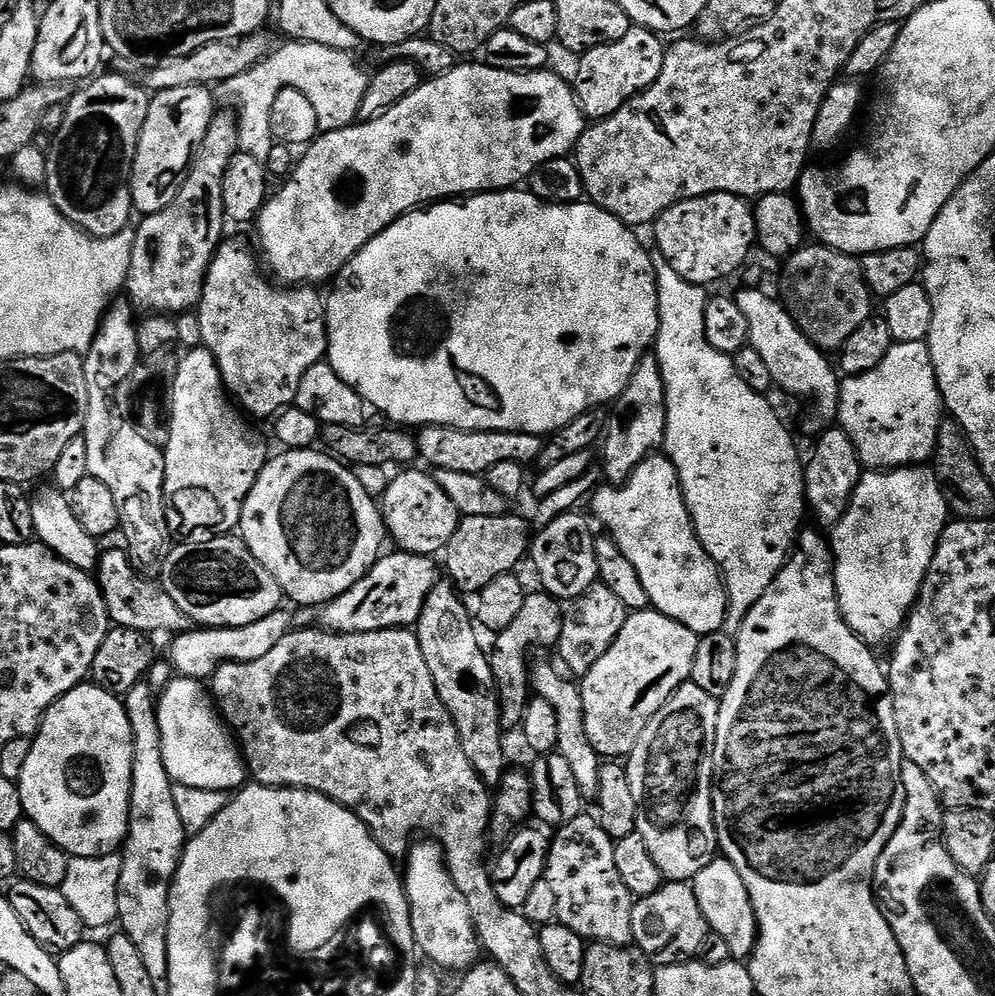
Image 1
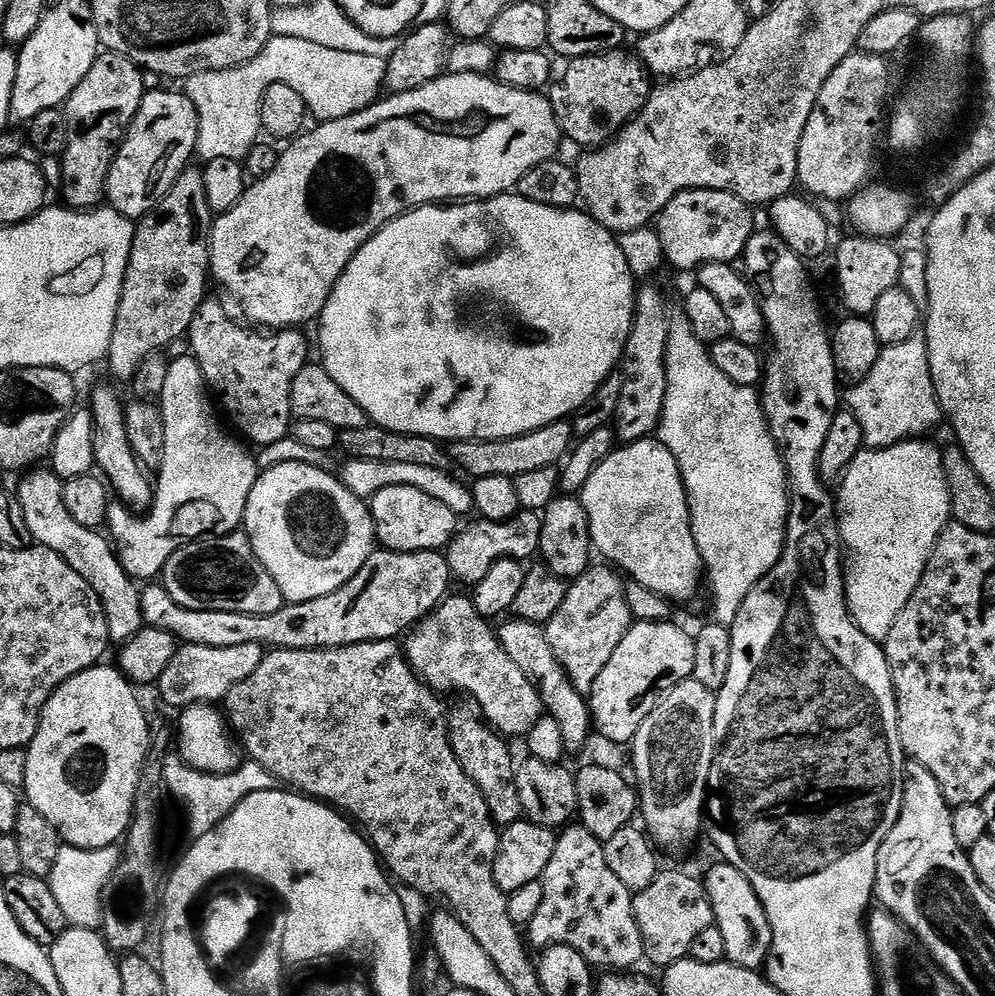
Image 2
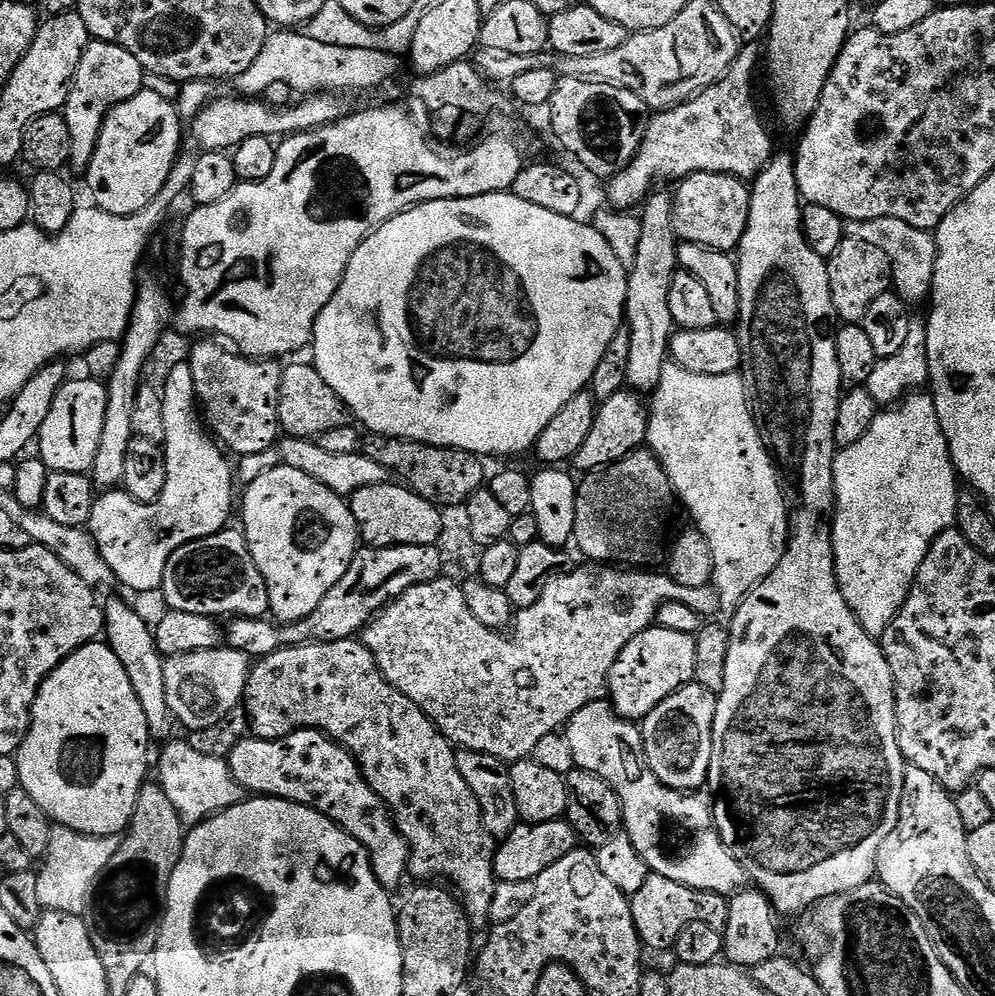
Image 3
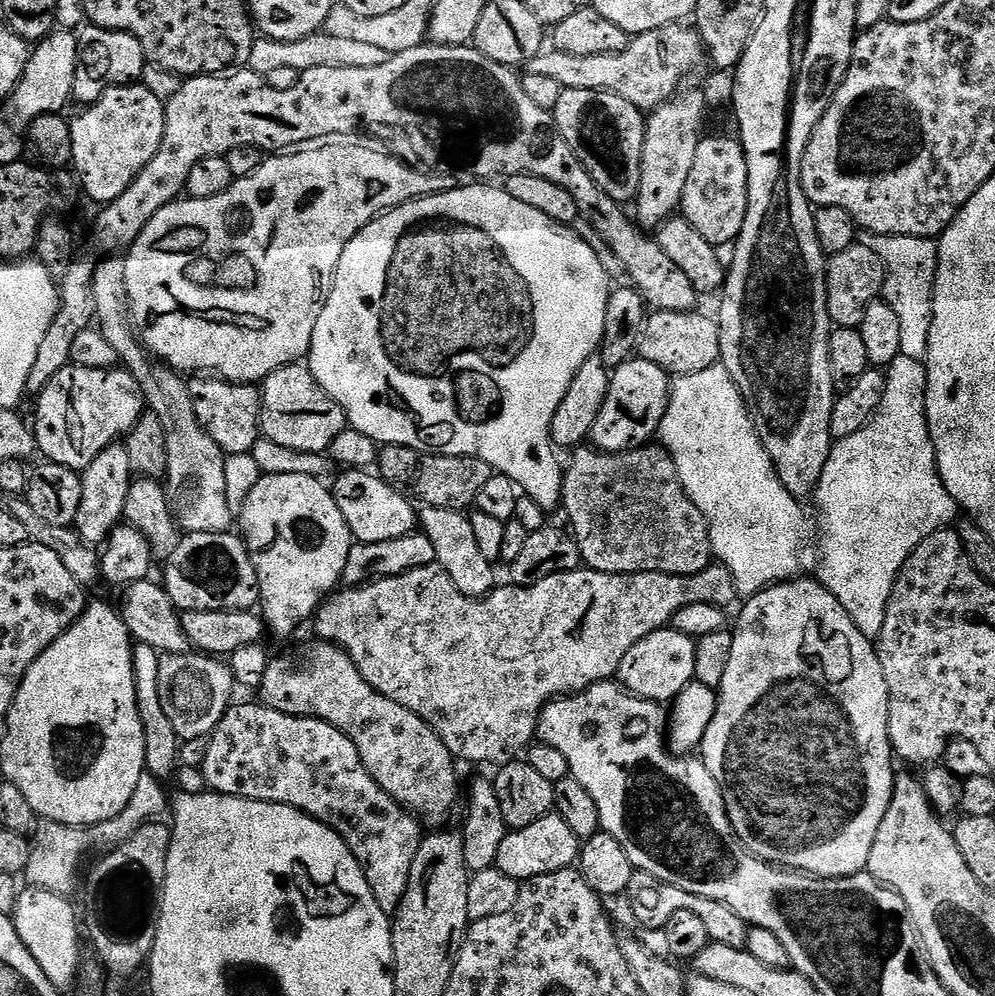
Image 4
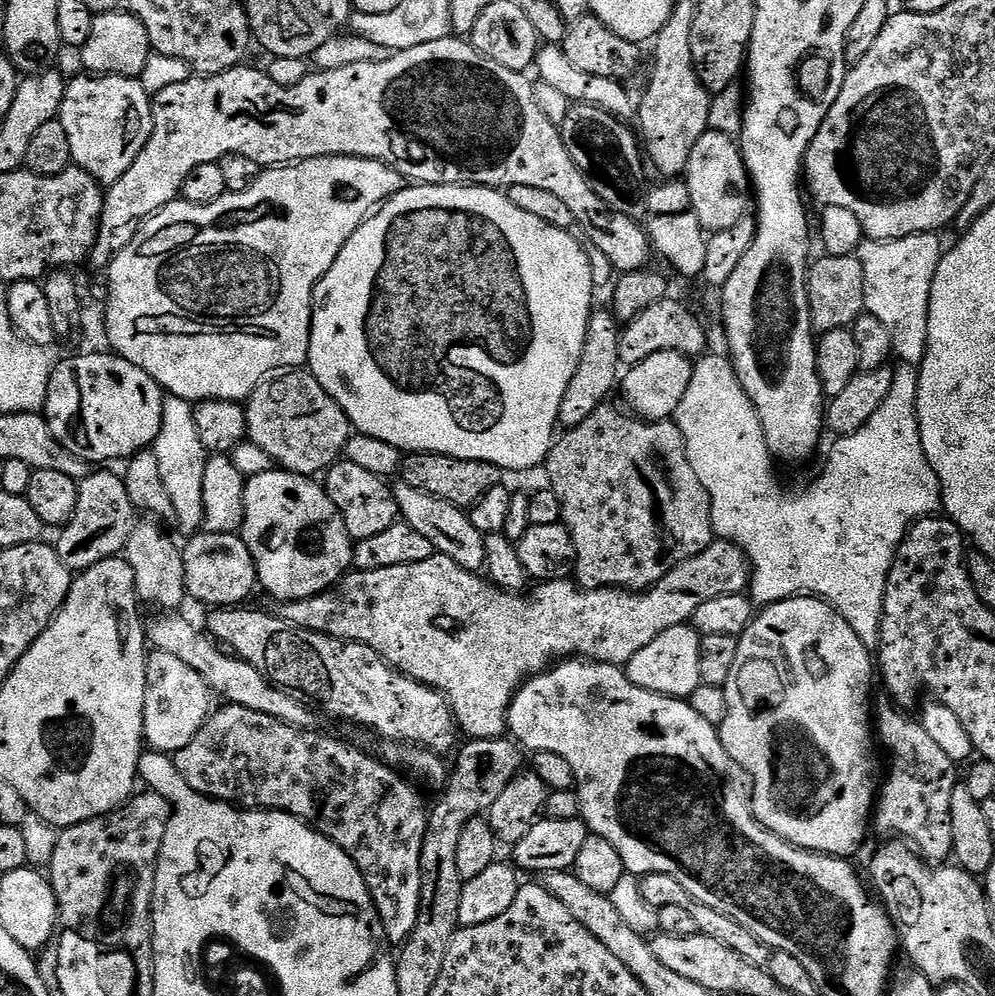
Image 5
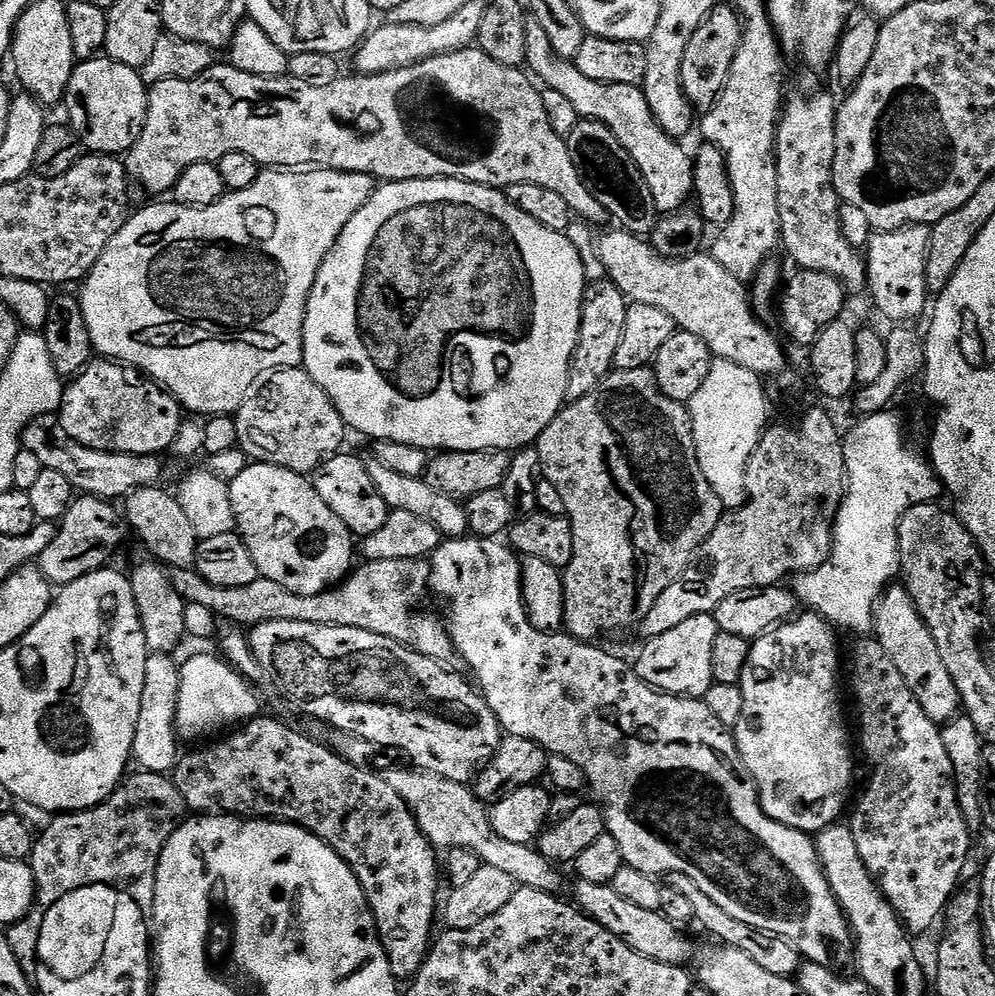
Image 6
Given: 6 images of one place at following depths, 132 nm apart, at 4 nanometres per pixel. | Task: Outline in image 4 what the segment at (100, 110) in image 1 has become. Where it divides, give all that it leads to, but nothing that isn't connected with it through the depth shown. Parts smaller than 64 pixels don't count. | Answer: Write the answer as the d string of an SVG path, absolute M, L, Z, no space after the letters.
M85 27L76 41L78 46L78 66L74 70L72 100L80 106L93 104L106 90L137 83L141 79L146 65L144 48L134 38L118 30Z

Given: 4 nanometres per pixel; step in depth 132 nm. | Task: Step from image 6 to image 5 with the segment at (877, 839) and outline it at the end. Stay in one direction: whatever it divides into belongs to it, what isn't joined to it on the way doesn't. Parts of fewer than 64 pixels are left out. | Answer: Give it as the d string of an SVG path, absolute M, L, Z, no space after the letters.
M884 698L880 705L874 708L874 732L878 744L884 747L888 755L888 781L884 789L879 789L878 799L874 804L874 832L884 836L880 838L899 838L907 842L919 855L928 862L944 862L952 855L954 834L950 831L950 794L954 794L958 783L956 777L957 761L946 758L946 754L926 734L924 725L919 719L908 717L907 711L894 706L893 701Z

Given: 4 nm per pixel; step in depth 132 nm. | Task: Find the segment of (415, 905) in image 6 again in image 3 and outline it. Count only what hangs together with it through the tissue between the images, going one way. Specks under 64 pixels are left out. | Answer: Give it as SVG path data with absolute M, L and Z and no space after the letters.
M299 728L277 740L267 740L248 734L238 741L230 750L226 759L230 774L244 788L245 793L255 794L260 798L289 800L291 804L301 804L312 808L318 814L330 818L346 834L350 834L368 852L372 863L372 873L378 878L382 887L395 890L408 876L408 843L399 830L388 807L368 784L368 780L360 772L353 756L340 744L335 744L324 732L316 728Z

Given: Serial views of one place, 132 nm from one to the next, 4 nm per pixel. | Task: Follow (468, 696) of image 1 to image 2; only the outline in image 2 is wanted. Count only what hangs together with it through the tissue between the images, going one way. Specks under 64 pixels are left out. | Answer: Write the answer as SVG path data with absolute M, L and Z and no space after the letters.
M471 707L468 708L460 708L453 716L451 713L447 717L448 741L452 743L462 770L471 778L474 786L478 786L492 823L497 826L515 824L521 819L522 813L516 789L516 764L512 760L511 750L508 749L509 741L493 732Z

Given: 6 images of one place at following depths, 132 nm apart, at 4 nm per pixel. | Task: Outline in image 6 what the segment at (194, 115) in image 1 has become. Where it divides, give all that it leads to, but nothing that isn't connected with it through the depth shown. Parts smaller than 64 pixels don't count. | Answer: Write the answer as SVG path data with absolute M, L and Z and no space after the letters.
M107 58L81 60L72 70L72 77L62 101L62 108L68 111L67 127L71 128L77 140L89 153L101 156L120 156L127 154L140 137L140 131L148 109L149 85L144 84L139 71L130 66L122 66L122 62L114 62Z

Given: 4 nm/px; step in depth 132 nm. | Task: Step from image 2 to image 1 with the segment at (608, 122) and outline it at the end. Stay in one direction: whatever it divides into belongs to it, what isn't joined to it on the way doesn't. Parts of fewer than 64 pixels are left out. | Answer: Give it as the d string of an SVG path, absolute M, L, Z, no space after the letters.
M633 26L618 42L606 46L594 46L594 50L583 53L576 64L574 91L580 103L580 111L589 121L610 118L626 102L630 102L639 92L644 92L662 74L666 44L657 33L648 28Z

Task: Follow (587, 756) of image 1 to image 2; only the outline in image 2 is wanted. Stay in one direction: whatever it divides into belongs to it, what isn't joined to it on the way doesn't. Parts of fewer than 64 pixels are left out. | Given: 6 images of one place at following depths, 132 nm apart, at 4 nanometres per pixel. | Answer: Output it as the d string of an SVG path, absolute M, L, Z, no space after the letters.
M505 619L503 621L505 624L498 628L502 650L510 654L510 662L514 662L514 666L518 666L518 670L522 670L525 678L538 690L545 713L552 716L554 722L558 722L558 727L562 730L562 746L565 753L582 751L588 744L588 731L591 733L594 728L589 701L583 693L577 691L566 674L553 641L551 644L547 634L544 633L545 629L529 620L508 619Z

